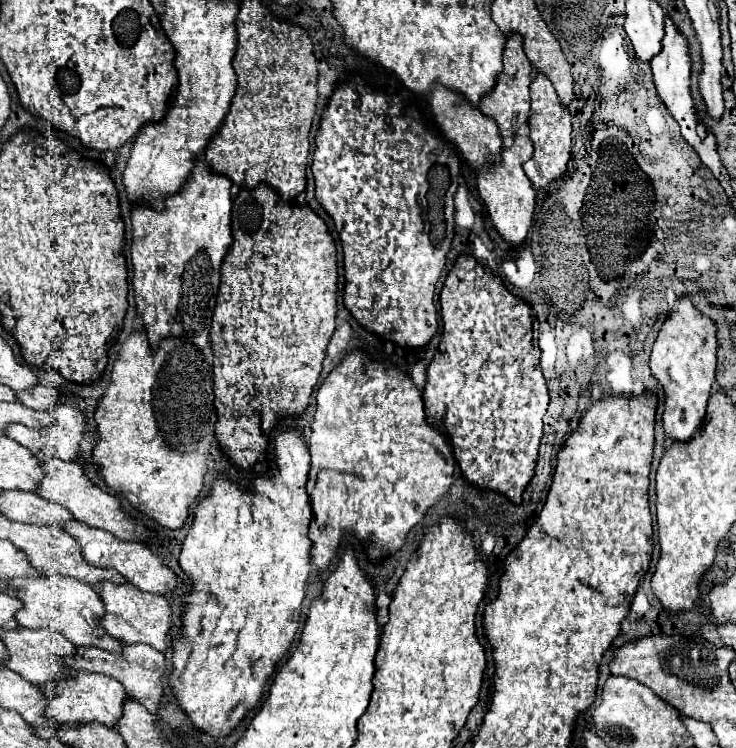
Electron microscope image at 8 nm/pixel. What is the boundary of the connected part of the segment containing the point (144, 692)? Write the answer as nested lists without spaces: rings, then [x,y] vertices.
[[[123,645],[121,653],[111,653],[95,647],[79,647],[79,653],[73,655],[73,659],[65,659],[65,663],[69,663],[69,667],[73,669],[105,673],[117,679],[125,687],[125,693],[135,701],[139,701],[143,707],[147,707],[151,713],[159,709],[159,701],[163,695],[161,675],[165,671],[165,655],[149,645]]]

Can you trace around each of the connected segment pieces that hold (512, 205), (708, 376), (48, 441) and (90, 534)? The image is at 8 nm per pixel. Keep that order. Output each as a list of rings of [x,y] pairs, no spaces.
[[[515,135],[511,147],[505,147],[501,151],[501,165],[489,165],[483,171],[479,171],[477,177],[477,191],[489,211],[491,223],[497,229],[497,233],[511,245],[523,245],[529,233],[529,227],[533,223],[533,211],[535,211],[535,191],[531,187],[531,181],[523,173],[523,163],[533,153],[533,143],[527,135]]]
[[[679,299],[657,335],[649,361],[651,375],[659,381],[665,395],[663,429],[673,441],[689,441],[703,423],[711,385],[715,381],[715,351],[717,339],[713,321],[701,315],[689,299]]]
[[[57,405],[55,411],[51,411],[51,417],[55,419],[53,425],[49,427],[25,427],[21,423],[9,423],[9,427],[5,427],[5,435],[15,439],[17,443],[25,445],[29,451],[33,451],[33,455],[37,455],[37,459],[41,459],[41,463],[47,463],[49,459],[65,459],[65,461],[73,461],[73,457],[77,455],[79,449],[79,441],[83,439],[83,431],[85,431],[85,421],[83,421],[83,413],[75,407],[69,405]]]
[[[73,519],[73,523],[65,523],[63,527],[79,545],[81,545],[81,551],[83,551],[83,557],[95,565],[95,567],[113,567],[117,569],[127,581],[131,581],[135,587],[139,587],[141,591],[149,591],[149,593],[167,593],[171,591],[179,579],[171,573],[169,567],[165,567],[161,563],[159,557],[155,557],[143,543],[137,543],[137,541],[123,541],[123,539],[117,539],[115,535],[103,531],[103,529],[97,529],[97,527],[89,527],[77,519]]]

